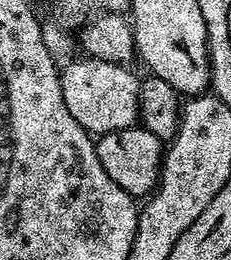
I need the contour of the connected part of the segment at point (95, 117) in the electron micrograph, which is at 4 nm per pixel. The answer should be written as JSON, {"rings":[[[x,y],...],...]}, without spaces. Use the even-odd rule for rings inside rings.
{"rings":[[[83,57],[79,64],[64,68],[60,76],[62,96],[70,116],[93,136],[129,130],[140,121],[140,83],[127,66],[98,58]]]}

